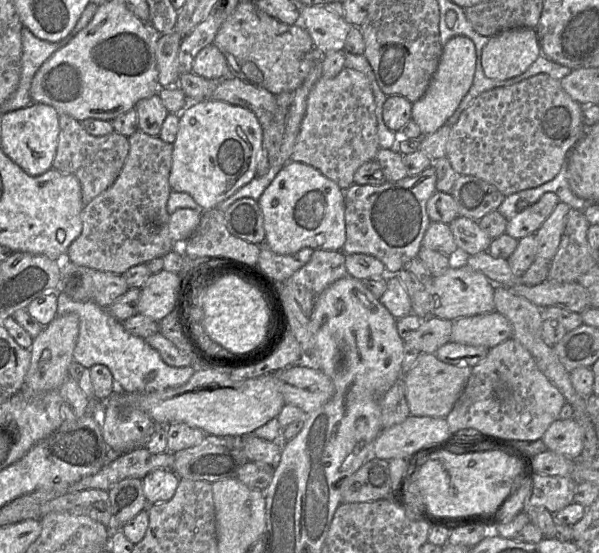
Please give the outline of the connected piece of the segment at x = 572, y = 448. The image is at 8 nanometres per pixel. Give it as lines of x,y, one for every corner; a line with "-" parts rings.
574,418
555,420
547,428
541,440
546,445
547,450
571,460
580,458
583,448
582,431

